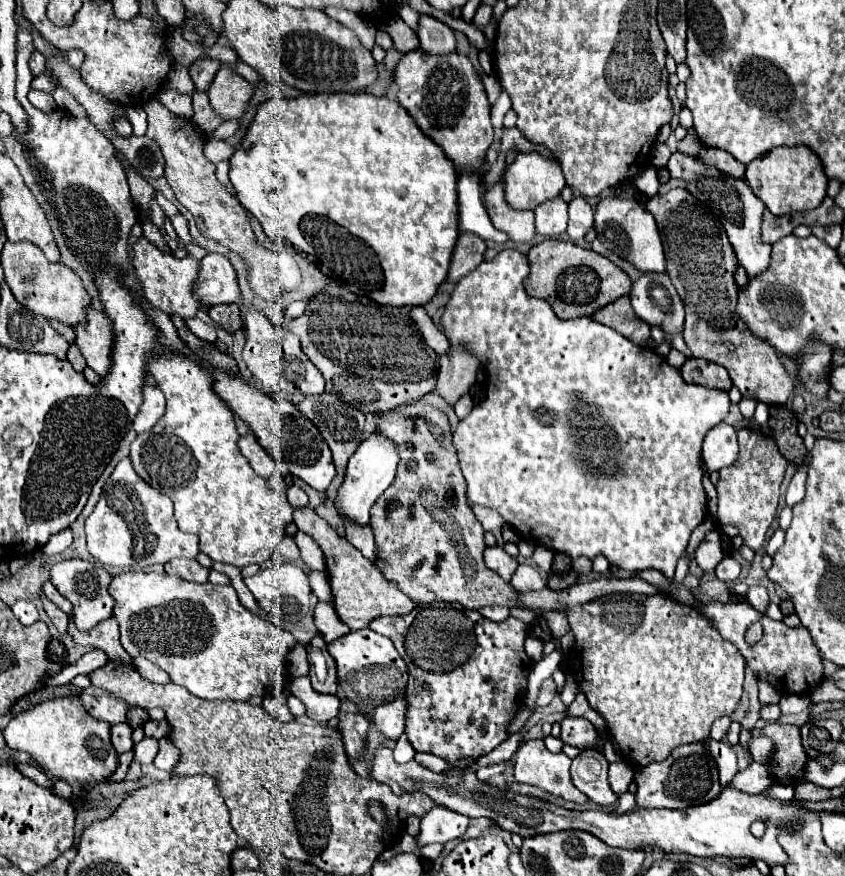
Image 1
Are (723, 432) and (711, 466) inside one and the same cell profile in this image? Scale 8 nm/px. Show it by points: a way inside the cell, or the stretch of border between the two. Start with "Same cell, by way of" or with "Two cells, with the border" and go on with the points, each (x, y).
Same cell, by way of (712, 449)

